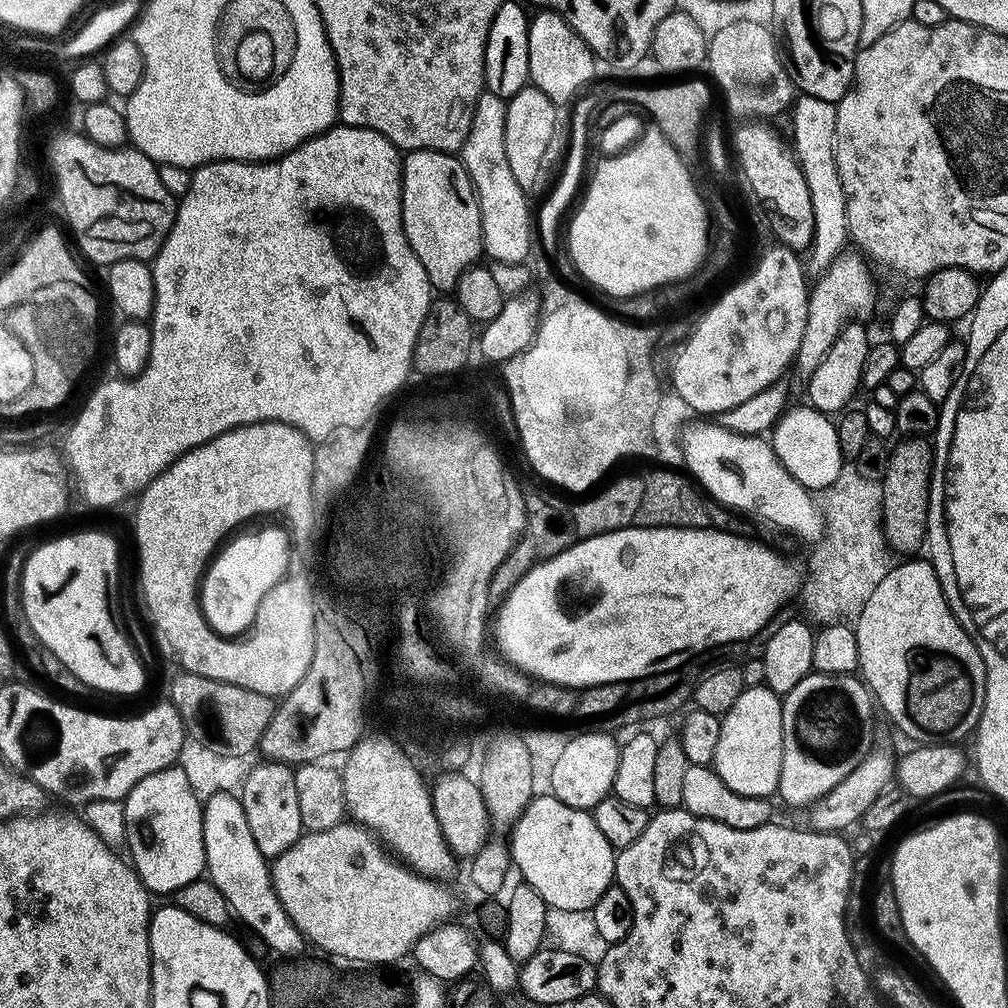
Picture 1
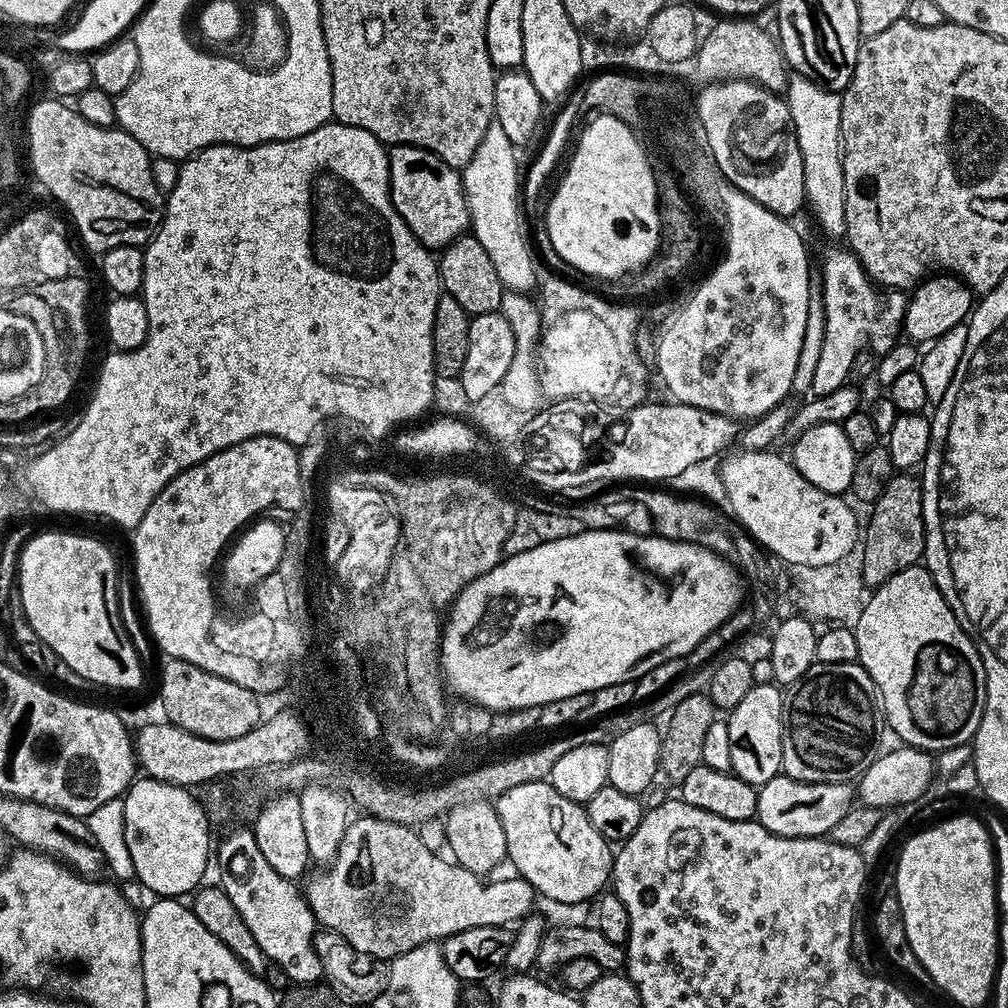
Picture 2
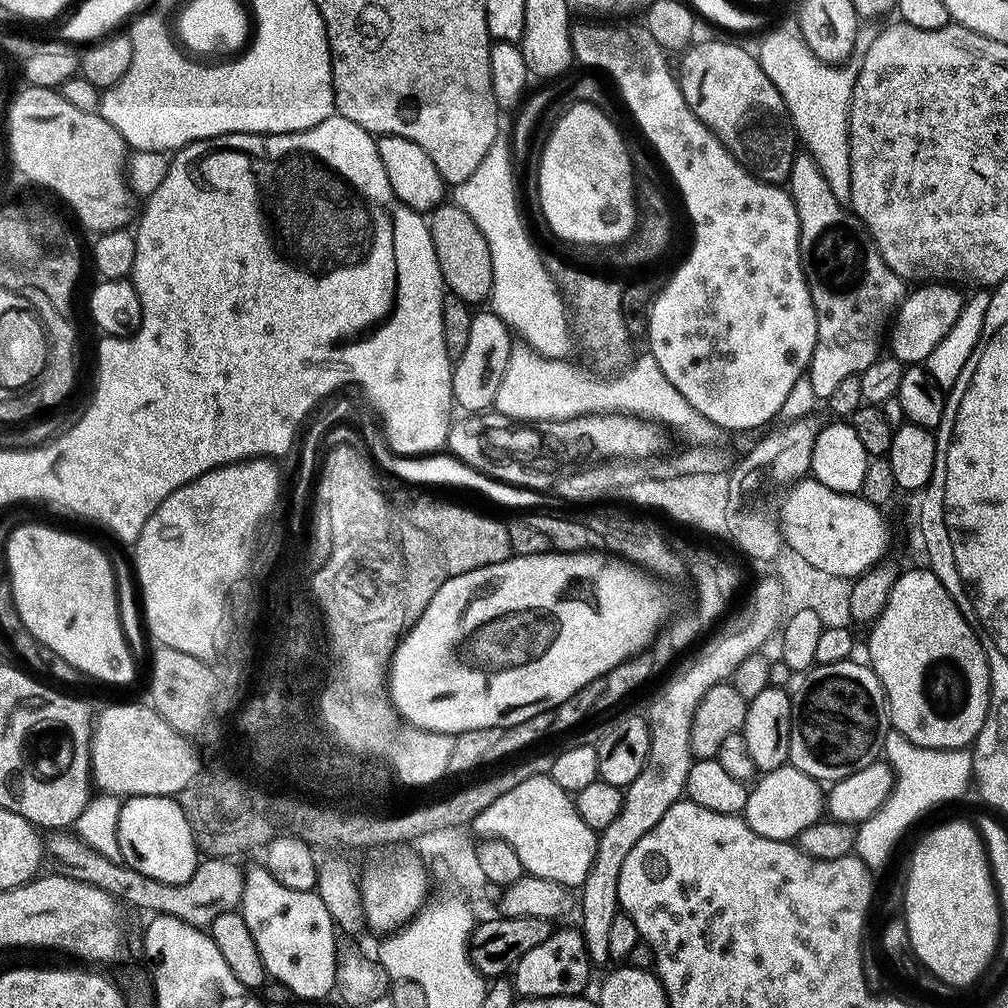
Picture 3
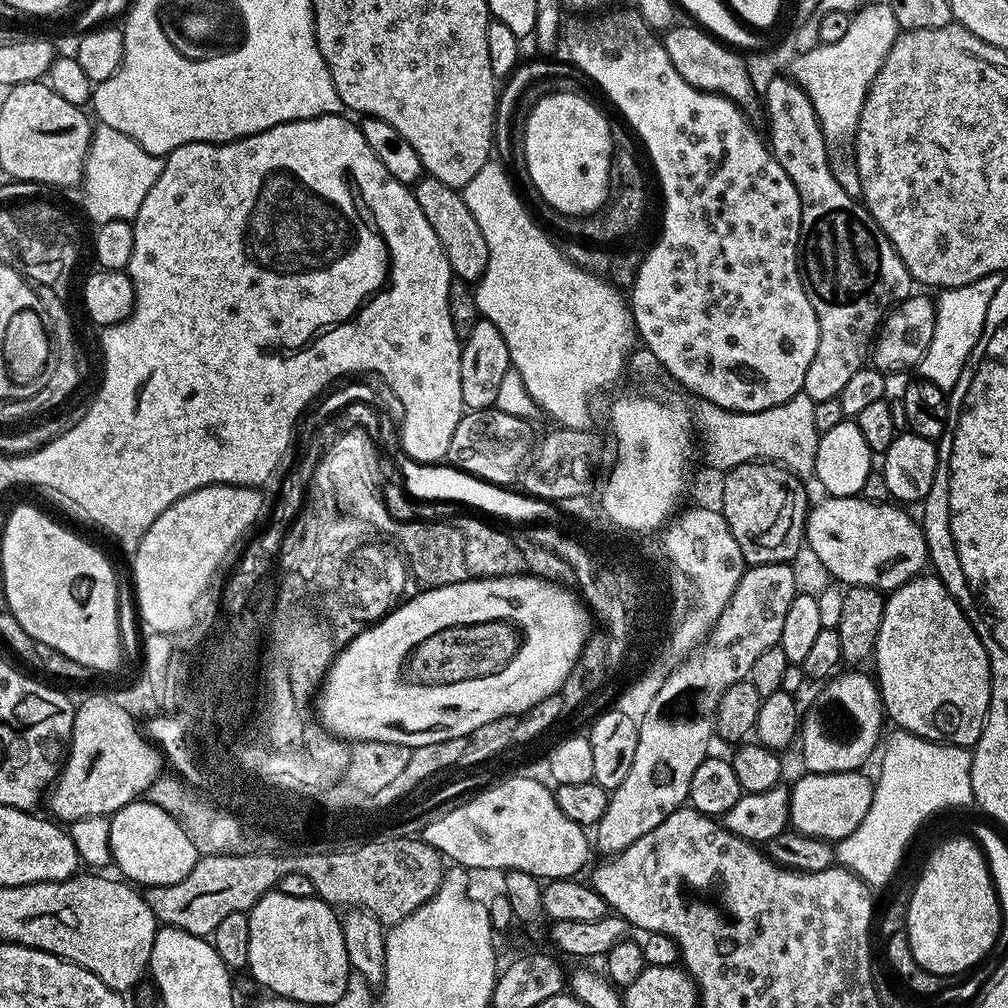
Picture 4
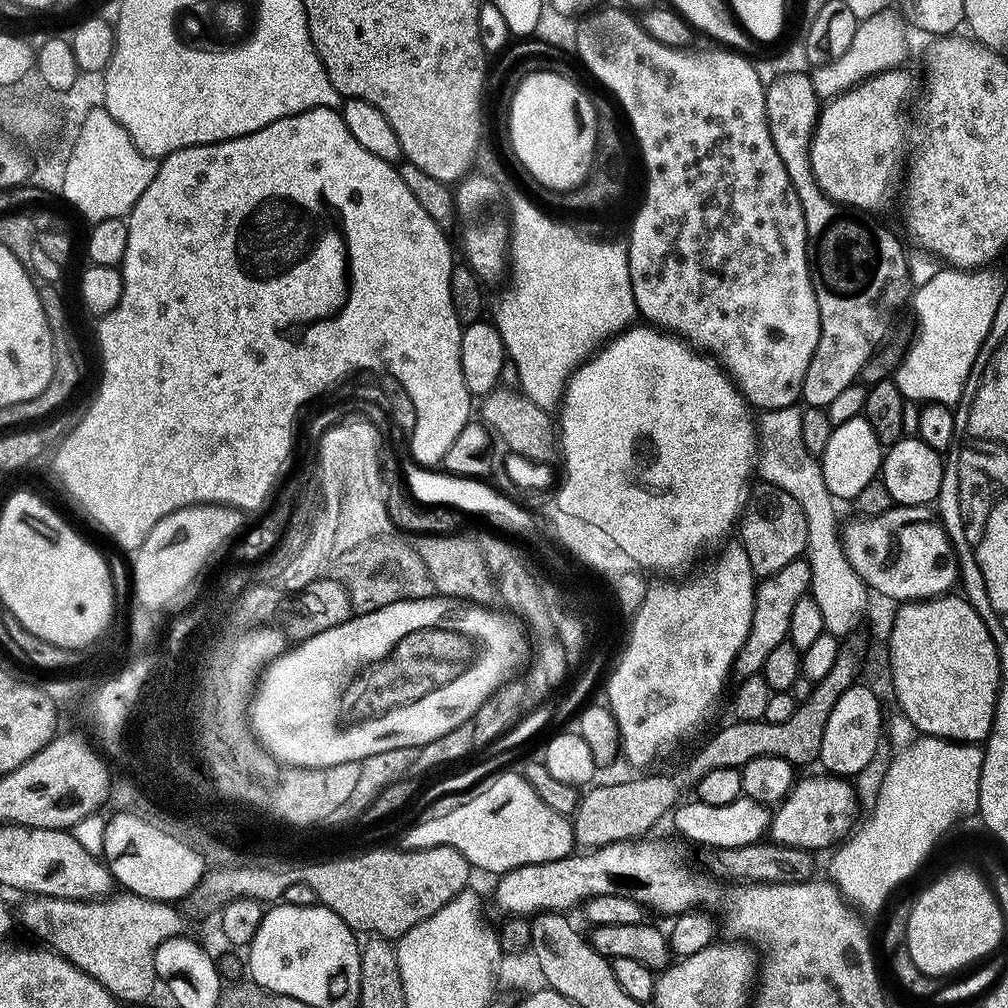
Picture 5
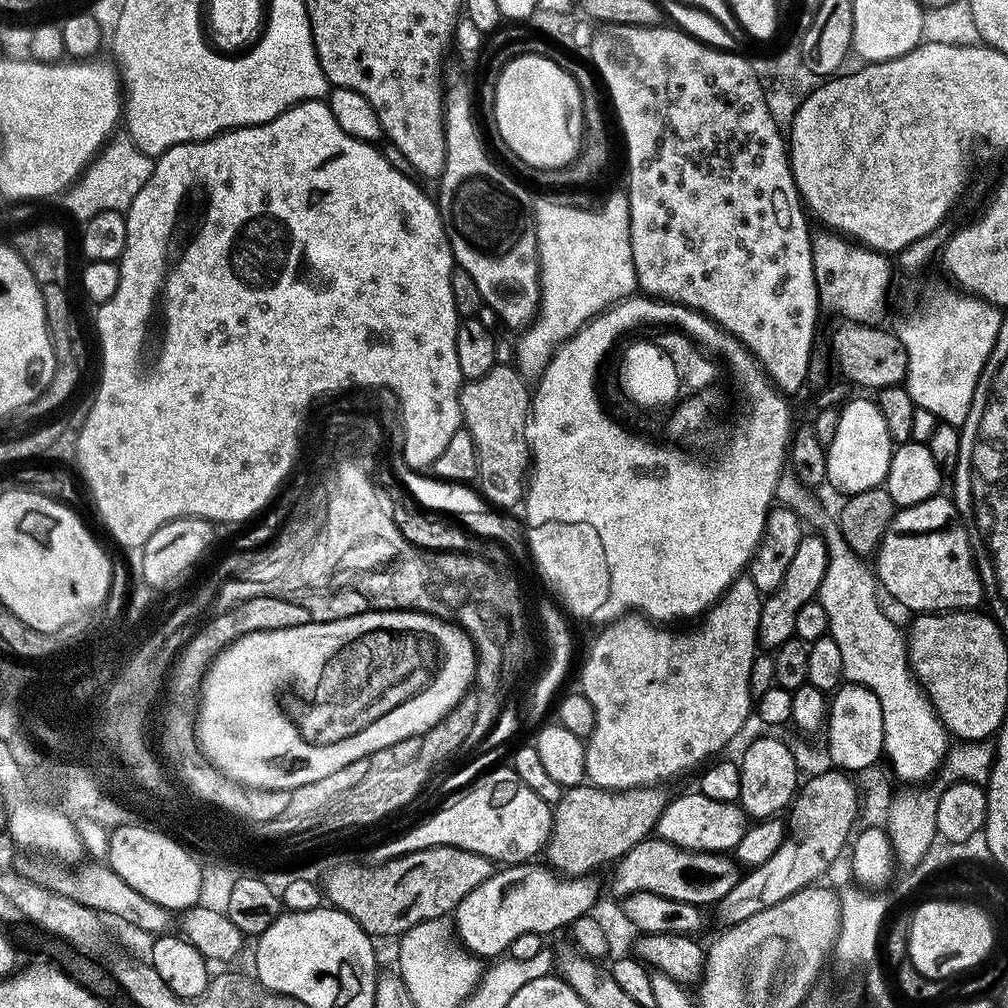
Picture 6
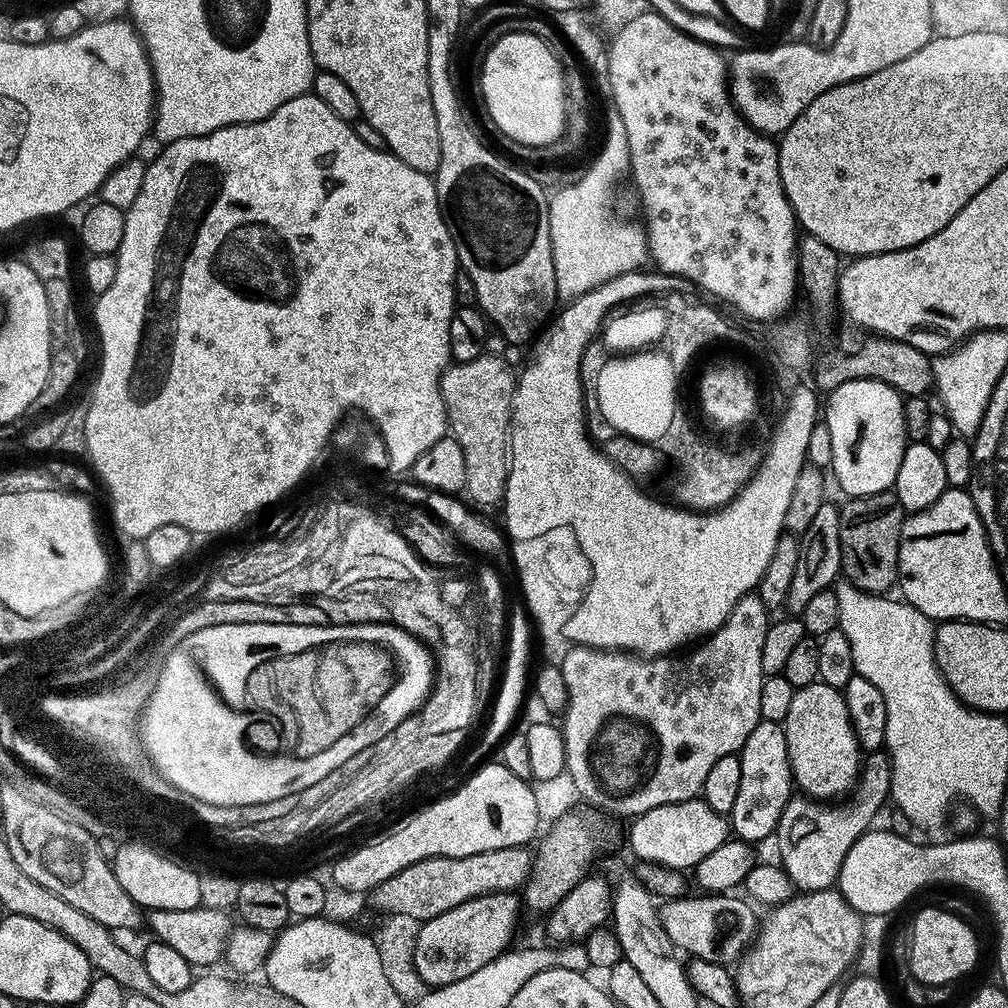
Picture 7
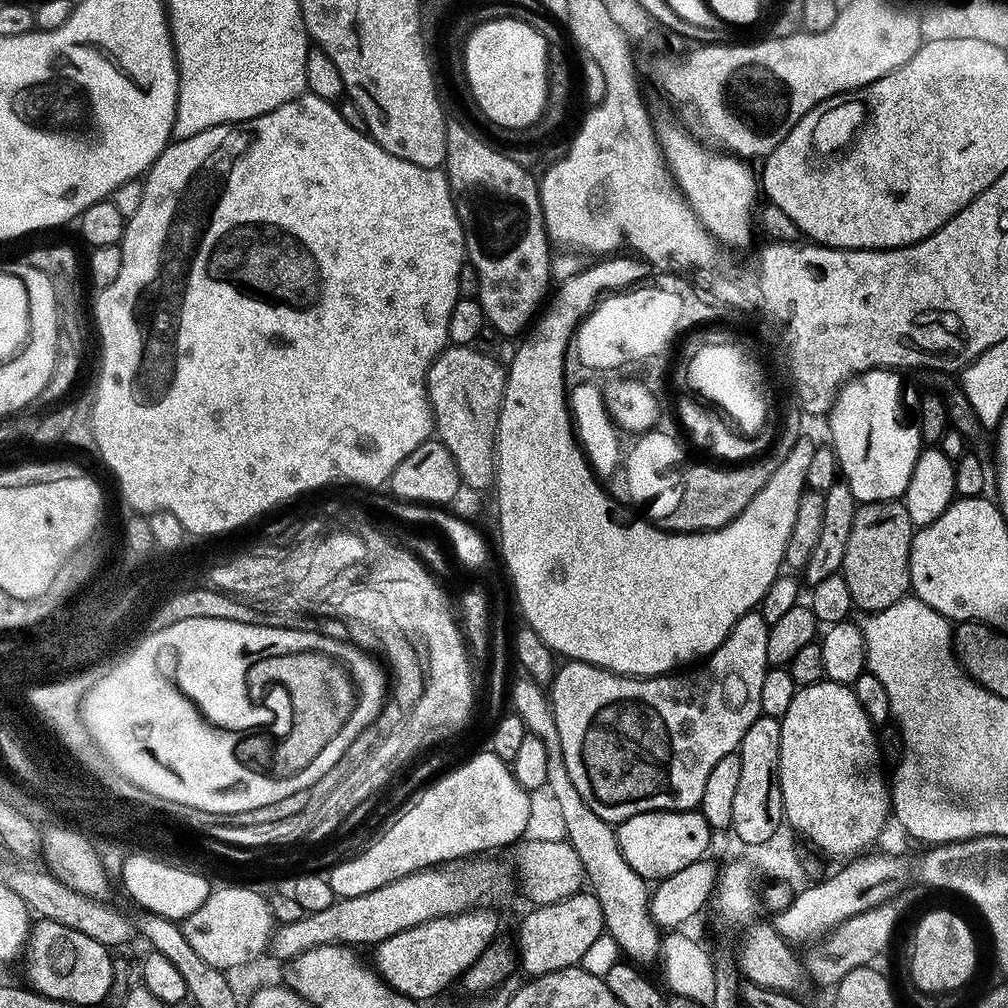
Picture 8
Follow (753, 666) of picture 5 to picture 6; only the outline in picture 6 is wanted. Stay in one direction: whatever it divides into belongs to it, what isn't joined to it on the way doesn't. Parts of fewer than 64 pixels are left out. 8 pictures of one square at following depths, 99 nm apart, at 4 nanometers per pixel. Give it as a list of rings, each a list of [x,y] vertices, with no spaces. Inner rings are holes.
[[[806,534],[800,539],[798,554],[790,561],[790,570],[786,570],[786,578],[782,578],[782,586],[778,590],[763,597],[760,605],[760,639],[759,643],[764,644],[765,649],[775,650],[782,646],[792,636],[796,635],[794,622],[798,618],[798,613],[802,611],[802,606],[806,602],[817,599],[822,578],[826,578],[826,566],[828,565],[828,547],[823,535]]]

